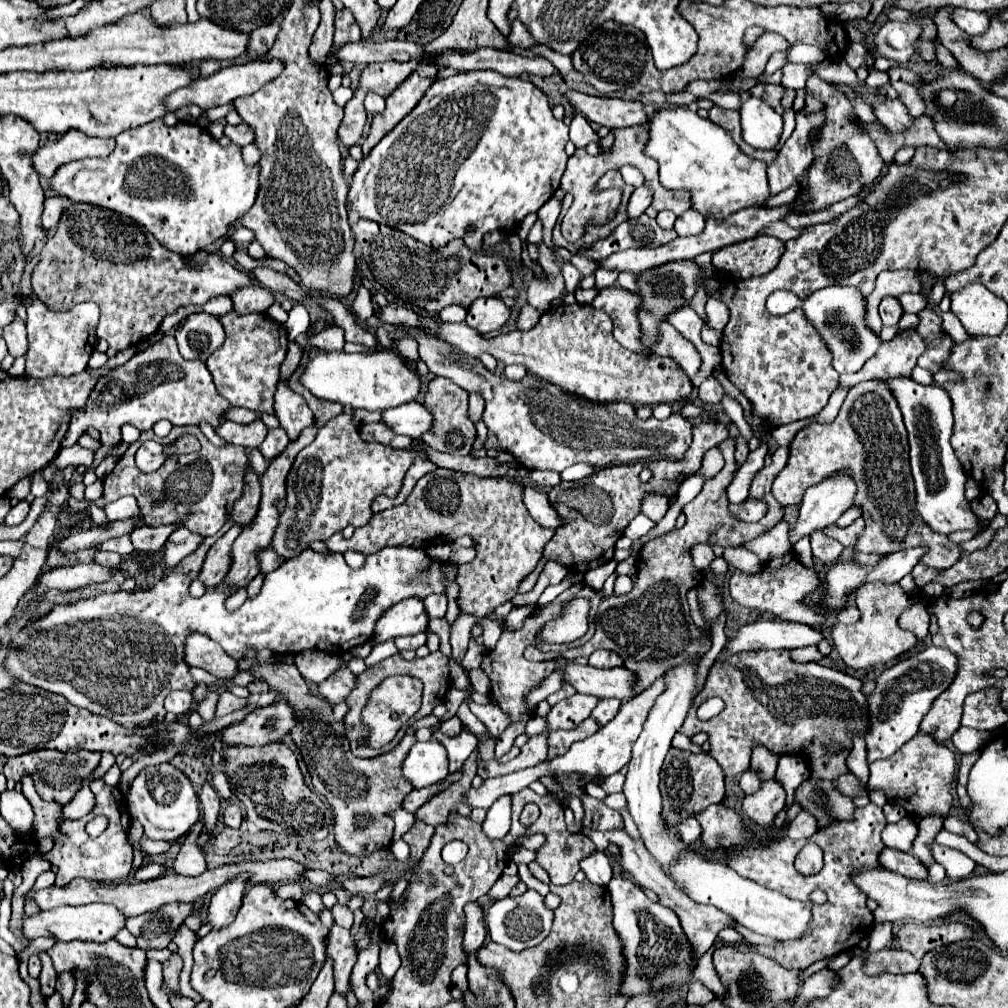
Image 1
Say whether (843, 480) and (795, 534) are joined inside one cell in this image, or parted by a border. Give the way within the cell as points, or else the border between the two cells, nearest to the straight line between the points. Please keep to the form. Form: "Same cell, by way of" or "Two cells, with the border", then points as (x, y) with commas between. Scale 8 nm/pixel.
Same cell, by way of (801, 529)

